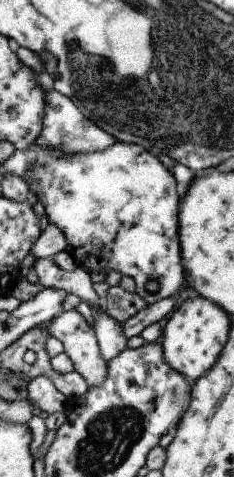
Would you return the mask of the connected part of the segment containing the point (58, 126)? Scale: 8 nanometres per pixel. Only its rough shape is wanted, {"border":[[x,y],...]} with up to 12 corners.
{"border":[[45,91],[37,143],[67,154],[106,151],[116,138],[59,91]]}

